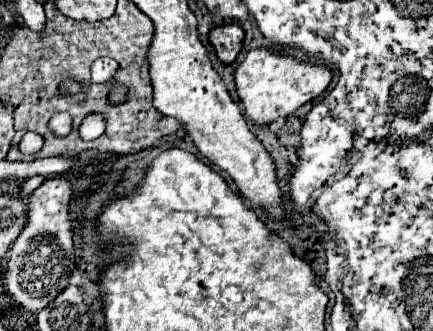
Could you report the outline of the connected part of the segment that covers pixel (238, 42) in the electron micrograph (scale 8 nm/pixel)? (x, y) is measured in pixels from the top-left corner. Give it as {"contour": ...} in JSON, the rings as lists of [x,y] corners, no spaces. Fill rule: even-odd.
{"contour":[[[228,23],[224,27],[214,27],[210,31],[210,43],[216,49],[218,59],[224,65],[232,65],[244,47],[244,29],[236,23]]]}

